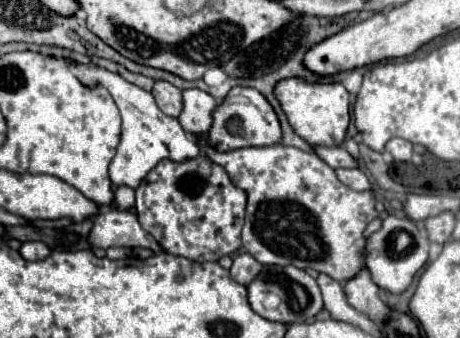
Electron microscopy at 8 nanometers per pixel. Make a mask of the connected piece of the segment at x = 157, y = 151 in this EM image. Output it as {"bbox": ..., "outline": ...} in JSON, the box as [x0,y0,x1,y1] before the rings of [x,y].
{"bbox":[63,57,199,189],"outline":[[[63,57],[63,59],[69,63],[69,67],[73,67],[77,79],[85,87],[97,87],[97,85],[105,87],[121,111],[121,117],[123,117],[121,143],[119,143],[117,153],[109,165],[109,177],[115,187],[127,185],[131,189],[137,189],[137,185],[143,181],[143,177],[163,159],[185,161],[185,159],[197,157],[199,147],[197,147],[195,139],[183,131],[183,127],[179,125],[179,121],[175,117],[161,113],[161,109],[157,107],[157,103],[149,91],[135,87],[133,83],[125,81],[121,75],[111,73],[107,69],[101,69],[97,65],[91,65],[91,63],[83,65],[83,63],[77,63],[67,57]]]}

